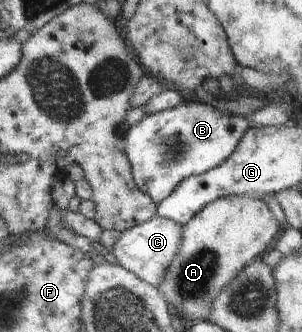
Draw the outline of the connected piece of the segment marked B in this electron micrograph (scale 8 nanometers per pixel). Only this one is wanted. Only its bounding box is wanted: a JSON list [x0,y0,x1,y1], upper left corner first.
[121,101,252,204]

